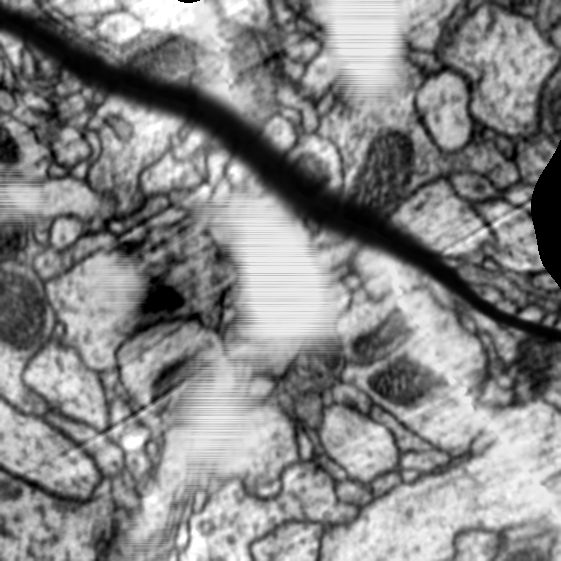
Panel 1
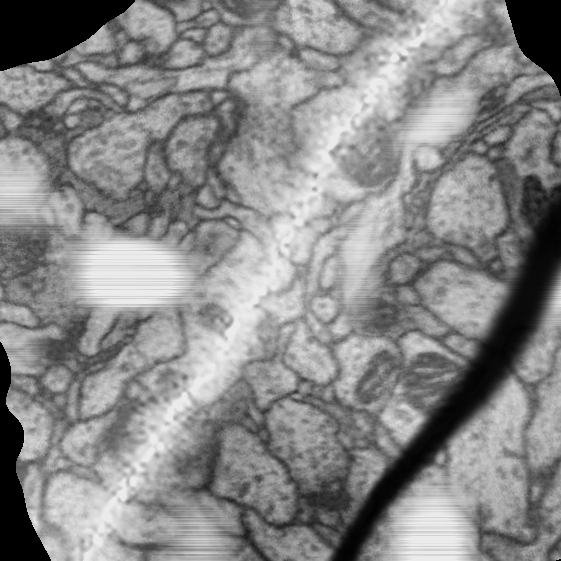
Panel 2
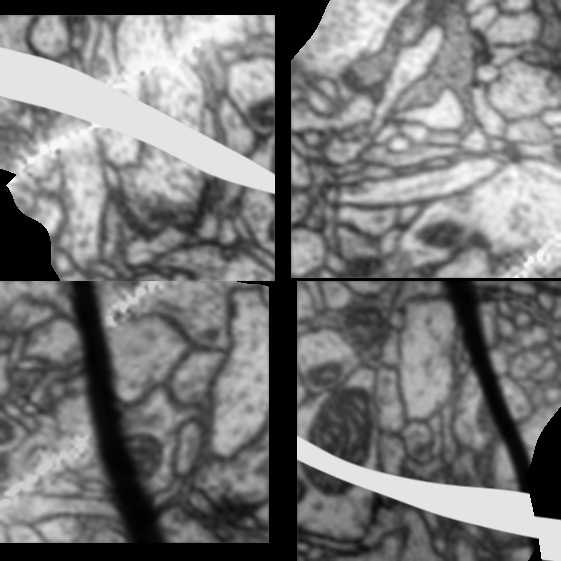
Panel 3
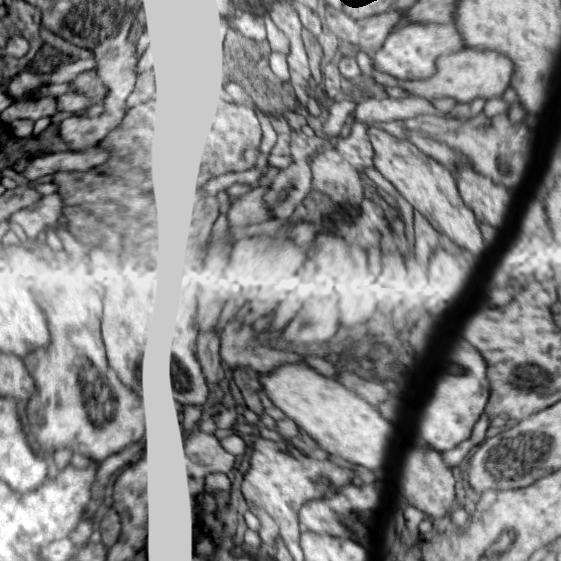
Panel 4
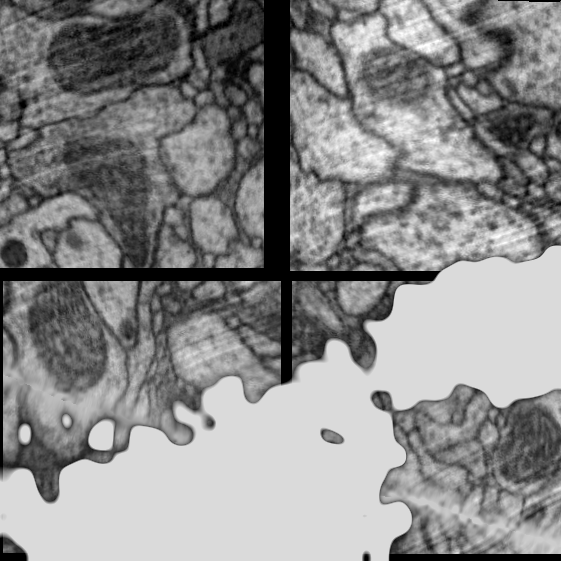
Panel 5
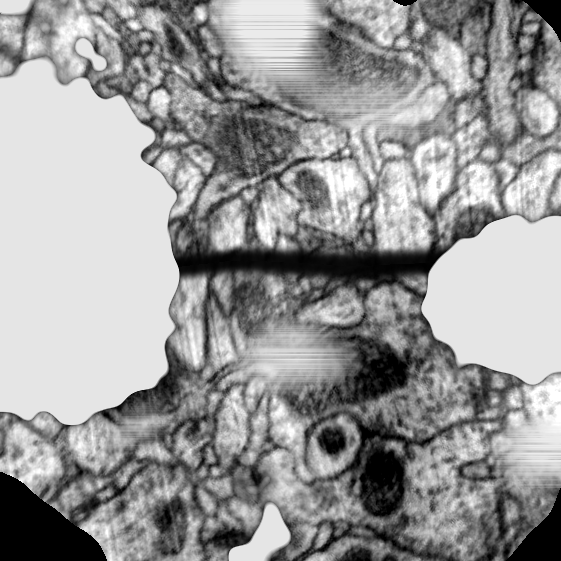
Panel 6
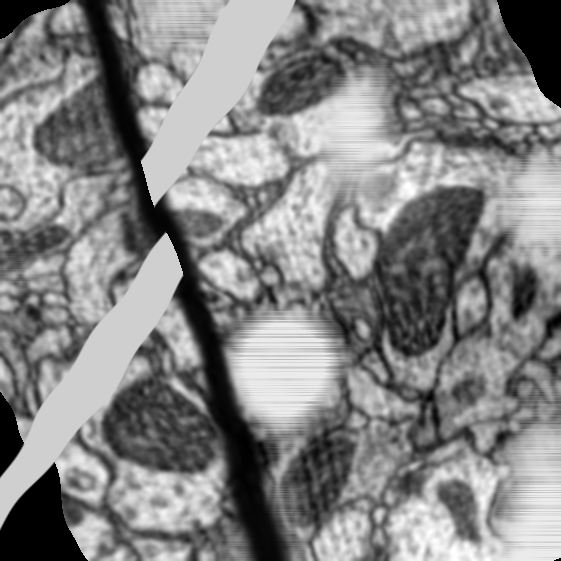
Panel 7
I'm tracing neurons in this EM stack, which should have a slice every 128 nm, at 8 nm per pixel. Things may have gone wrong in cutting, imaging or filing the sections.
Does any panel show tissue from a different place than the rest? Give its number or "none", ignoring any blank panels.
none

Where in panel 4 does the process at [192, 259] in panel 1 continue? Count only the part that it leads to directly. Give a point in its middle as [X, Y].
[210, 309]

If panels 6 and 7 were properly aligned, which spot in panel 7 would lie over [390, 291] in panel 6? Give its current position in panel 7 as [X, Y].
[357, 198]

